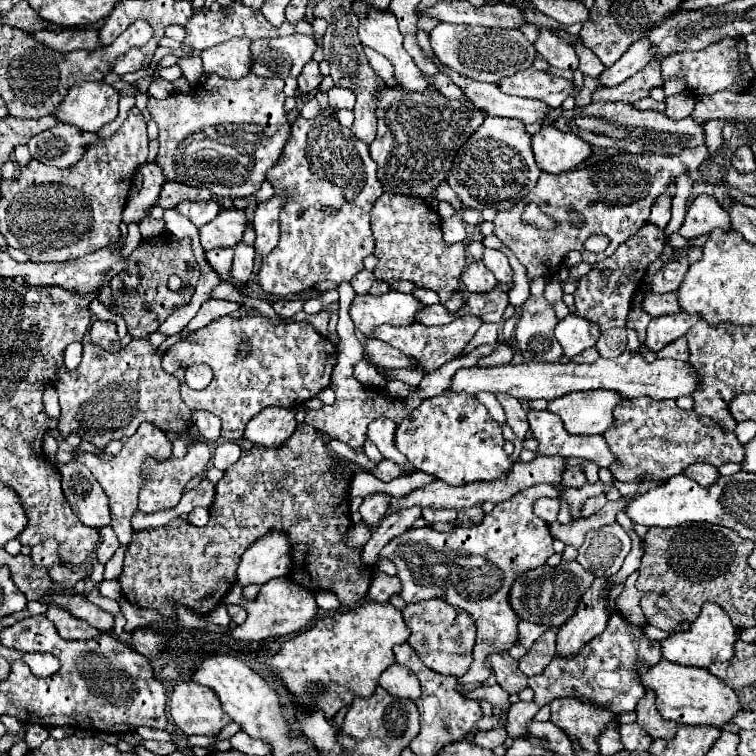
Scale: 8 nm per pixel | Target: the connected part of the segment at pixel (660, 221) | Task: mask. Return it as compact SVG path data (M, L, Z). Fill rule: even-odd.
M664 193L664 197L660 197L660 201L656 201L656 205L652 207L650 221L656 221L656 225L660 229L664 229L666 223L670 221L670 205L672 205L672 197L668 193Z

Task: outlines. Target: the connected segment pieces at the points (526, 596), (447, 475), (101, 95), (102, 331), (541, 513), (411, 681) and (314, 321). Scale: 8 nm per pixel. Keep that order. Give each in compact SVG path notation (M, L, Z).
M562 559L558 567L542 565L520 573L520 577L516 577L516 581L512 583L508 601L516 611L516 615L520 617L520 621L530 621L548 629L562 627L564 621L568 621L572 613L576 613L576 605L580 605L580 597L584 595L586 589L590 589L594 579L596 577L590 571L586 571L578 561Z
M450 393L424 399L396 429L396 447L418 471L432 473L450 485L470 481L494 481L508 475L514 461L504 451L500 425L488 415L474 395Z
M108 83L76 85L64 97L56 117L82 131L100 131L118 117L120 93Z
M94 321L90 327L90 339L94 345L100 345L102 349L120 349L120 339L116 335L116 325L112 321Z
M544 497L544 499L538 499L538 501L534 503L534 509L532 509L532 511L534 511L536 517L540 517L542 521L554 523L554 521L556 521L556 515L558 515L558 509L560 509L560 503L562 503L560 497L554 497L554 499Z
M392 663L378 681L386 691L390 691L392 695L398 697L410 697L410 699L418 699L420 697L420 681L418 677L408 671L408 667L400 665L400 663Z
M301 311L287 319L287 321L309 321L309 323L323 336L328 334L328 323L329 323L329 314L326 311L321 311L316 314L306 314L304 311Z

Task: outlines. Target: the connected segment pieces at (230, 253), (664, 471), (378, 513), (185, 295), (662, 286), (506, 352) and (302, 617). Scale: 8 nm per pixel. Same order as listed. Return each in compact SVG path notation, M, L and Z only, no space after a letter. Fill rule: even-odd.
M212 249L212 251L206 251L206 261L212 265L212 269L220 275L222 281L230 281L232 257L234 257L234 249Z
M636 397L632 401L624 401L614 409L616 425L604 433L604 439L616 457L616 465L612 465L612 475L618 481L664 481L664 477L672 477L682 473L688 465L694 463L710 463L714 467L722 467L726 463L740 463L744 459L744 445L736 439L734 433L724 433L716 421L710 417L700 417L692 409L680 409L676 401L652 401L652 397Z
M374 493L374 495L368 495L364 497L362 505L360 505L360 515L362 515L362 521L370 527L376 527L380 523L380 519L384 519L386 511L388 511L388 501L390 497L384 495L384 493Z
M172 233L144 239L140 247L136 247L128 257L128 267L110 281L114 295L114 313L122 315L122 319L128 323L128 333L132 339L146 339L172 315L172 311L192 299L198 279L200 265L194 259L190 239L178 239ZM170 275L178 275L182 279L182 287L178 291L168 289Z
M688 259L666 263L652 277L652 291L654 293L670 293L670 291L676 291L682 285L682 281L684 281L684 275L688 271L688 265L690 265Z
M500 345L492 355L478 361L480 367L492 367L492 365L504 365L512 361L512 349L508 345Z
M276 577L268 583L264 583L260 593L256 595L256 599L246 599L242 591L244 591L242 585L234 585L222 600L226 605L241 605L248 611L248 619L232 631L236 639L262 641L266 637L278 637L278 635L294 633L298 629L306 629L318 611L314 593L304 589L302 585L296 585L290 577L280 577L280 579Z

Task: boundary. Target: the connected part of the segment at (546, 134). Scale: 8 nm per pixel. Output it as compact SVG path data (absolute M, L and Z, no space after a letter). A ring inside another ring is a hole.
M546 125L542 127L534 137L532 137L532 149L534 149L534 157L536 163L540 165L542 171L546 173L564 173L570 169L576 169L582 161L586 161L592 155L592 147L588 143L584 143L580 137L572 135L572 133L562 133L560 129Z

